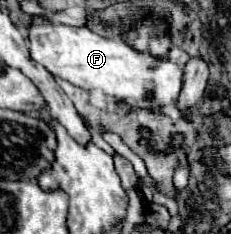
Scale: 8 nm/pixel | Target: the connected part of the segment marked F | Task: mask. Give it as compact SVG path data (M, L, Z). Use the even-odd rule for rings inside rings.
M47 20L31 24L27 28L27 40L31 46L31 58L35 62L45 66L53 76L63 78L83 90L99 88L109 96L141 106L173 106L177 102L181 68L171 60L157 60L149 54L139 54L123 40L103 38L91 32L87 26L73 28Z

